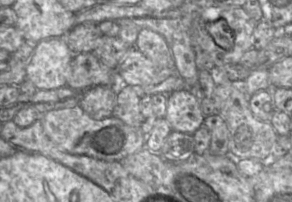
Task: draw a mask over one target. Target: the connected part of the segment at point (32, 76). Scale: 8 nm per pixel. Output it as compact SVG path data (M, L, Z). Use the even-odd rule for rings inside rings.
M65 38L39 41L27 64L26 80L38 90L65 87L74 55Z

